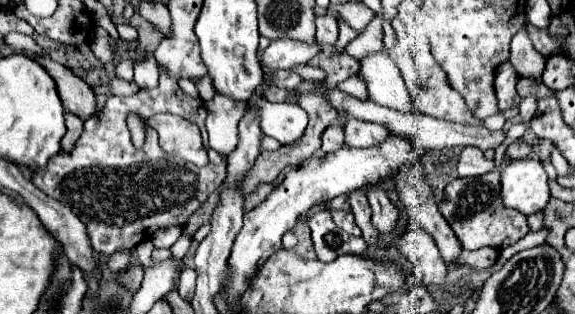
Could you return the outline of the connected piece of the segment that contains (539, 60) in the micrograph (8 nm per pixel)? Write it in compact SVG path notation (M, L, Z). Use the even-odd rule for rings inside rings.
M524 28L512 38L512 44L510 44L510 62L512 62L514 70L518 72L518 76L522 76L522 78L538 80L544 74L546 58L540 56L534 50L534 46L530 44Z

